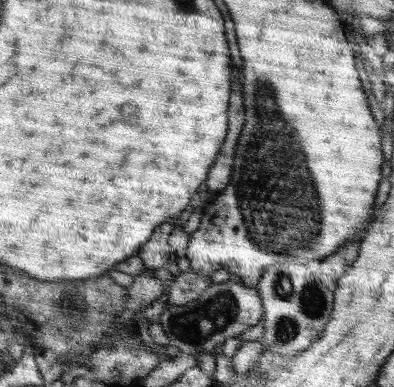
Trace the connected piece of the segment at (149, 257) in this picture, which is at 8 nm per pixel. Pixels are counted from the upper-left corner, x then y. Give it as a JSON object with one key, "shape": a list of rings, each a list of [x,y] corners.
{"shape":[[[172,220],[170,224],[164,224],[164,228],[158,228],[158,232],[154,232],[154,235],[144,243],[141,250],[137,255],[142,259],[146,268],[157,269],[160,267],[170,267],[171,257],[173,253],[171,246],[169,245],[169,235],[182,223],[176,220]]]}

